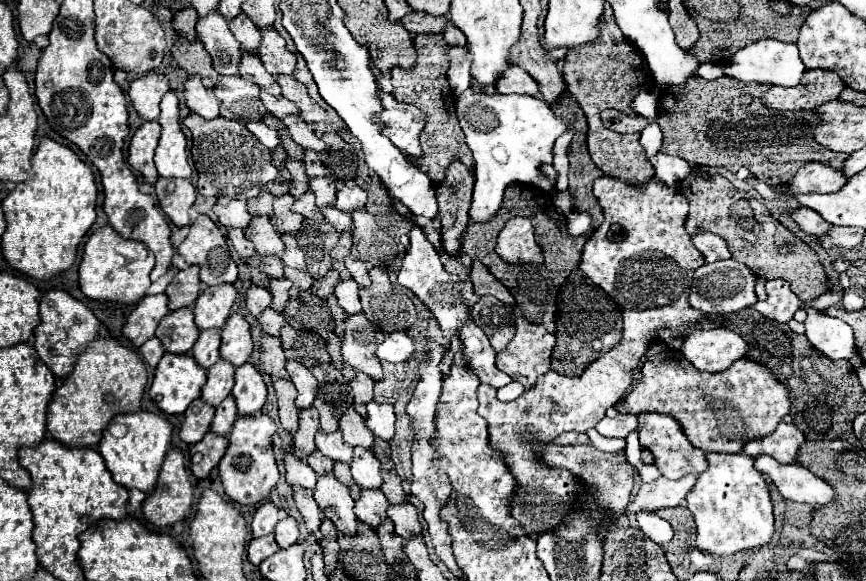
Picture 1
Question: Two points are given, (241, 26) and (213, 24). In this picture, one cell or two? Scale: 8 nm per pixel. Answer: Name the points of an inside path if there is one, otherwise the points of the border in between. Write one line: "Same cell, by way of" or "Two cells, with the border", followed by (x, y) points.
Two cells, with the border (229, 23), (233, 36), (235, 36), (235, 38), (239, 41), (239, 44), (241, 45), (241, 48), (244, 50), (244, 52)

